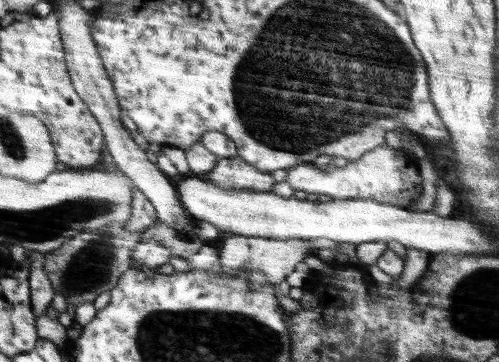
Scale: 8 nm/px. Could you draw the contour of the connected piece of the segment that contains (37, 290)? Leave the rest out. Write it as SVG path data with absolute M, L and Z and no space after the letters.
M31 251L29 259L30 275L28 276L28 282L30 283L31 311L35 317L41 317L45 315L47 307L51 305L54 287L49 279L47 279L44 270L44 254Z

